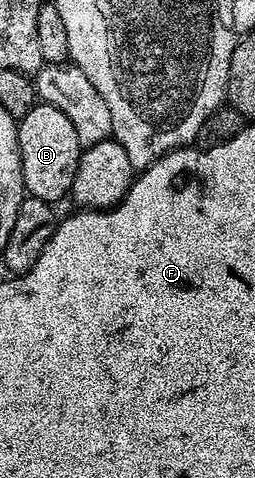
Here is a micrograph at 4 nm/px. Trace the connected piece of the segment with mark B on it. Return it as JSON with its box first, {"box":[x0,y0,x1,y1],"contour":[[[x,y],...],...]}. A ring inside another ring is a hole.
{"box":[17,104,83,204],"contour":[[[36,104],[28,116],[17,119],[18,151],[22,161],[22,185],[25,193],[51,204],[58,204],[62,197],[74,189],[74,177],[83,146],[76,140],[72,120],[60,108]]]}

